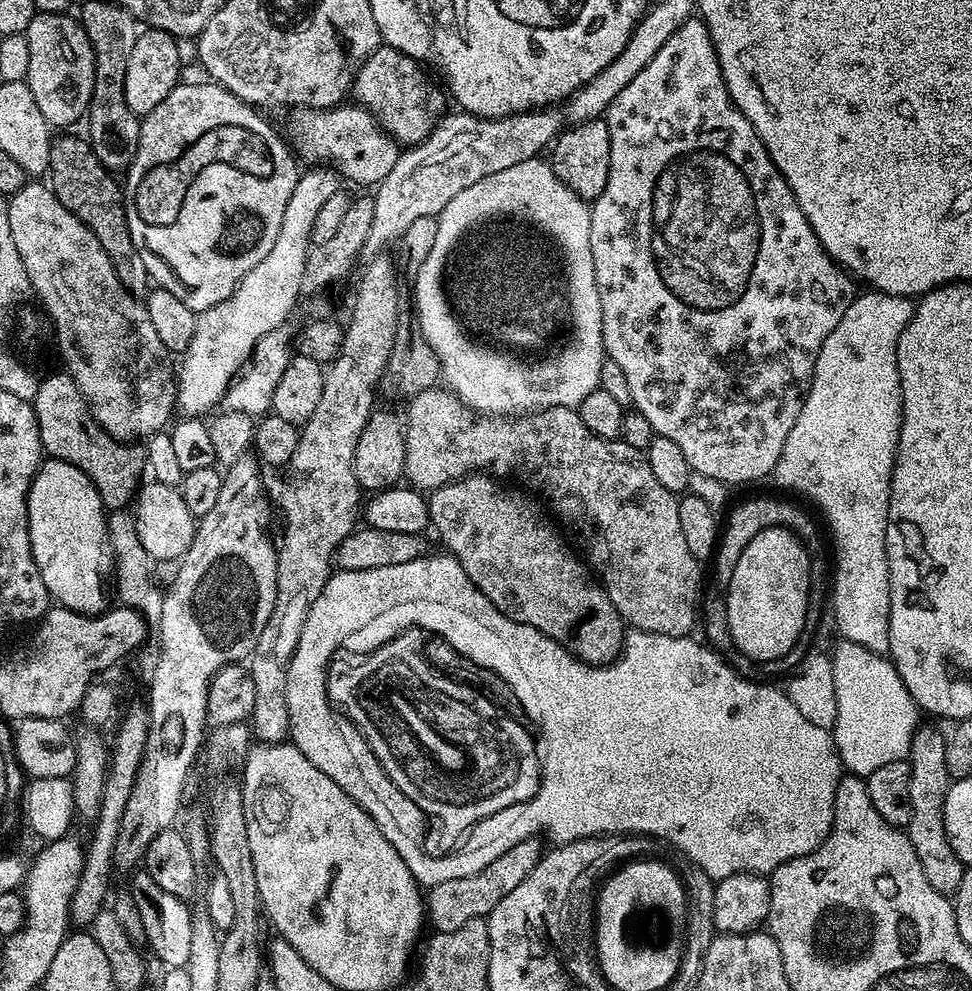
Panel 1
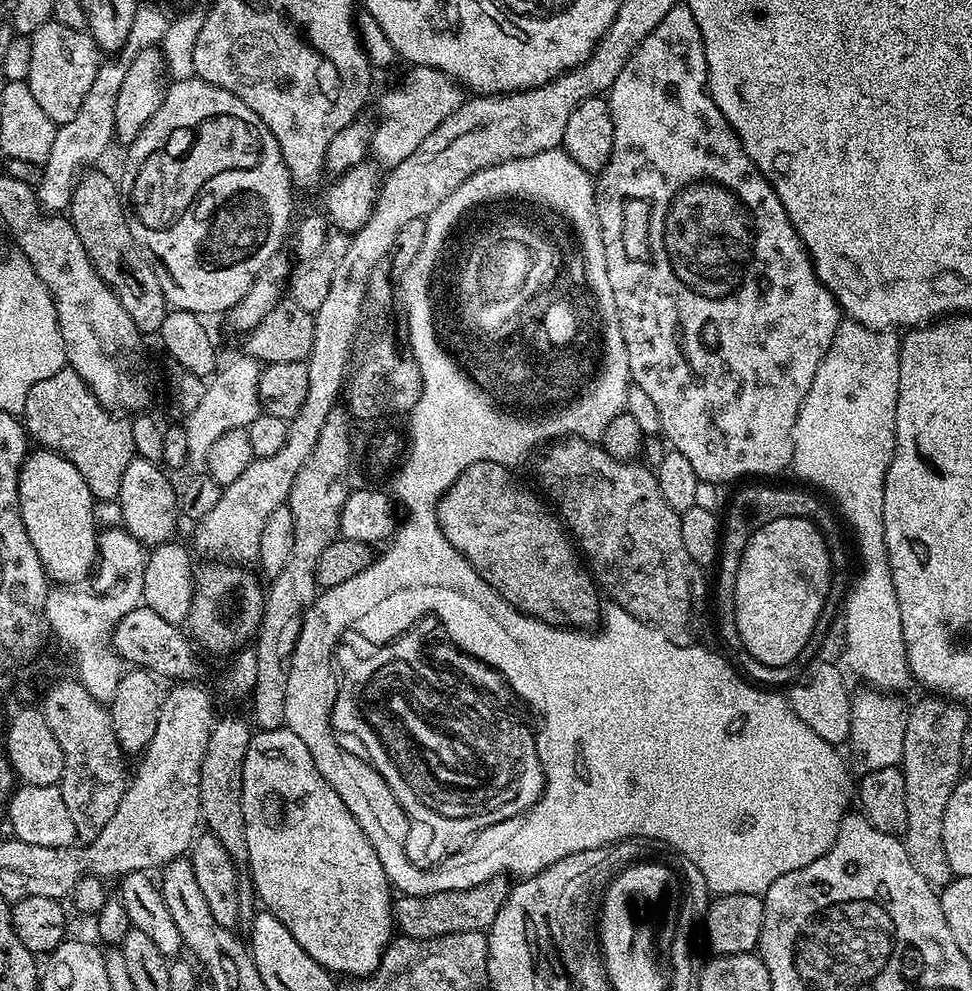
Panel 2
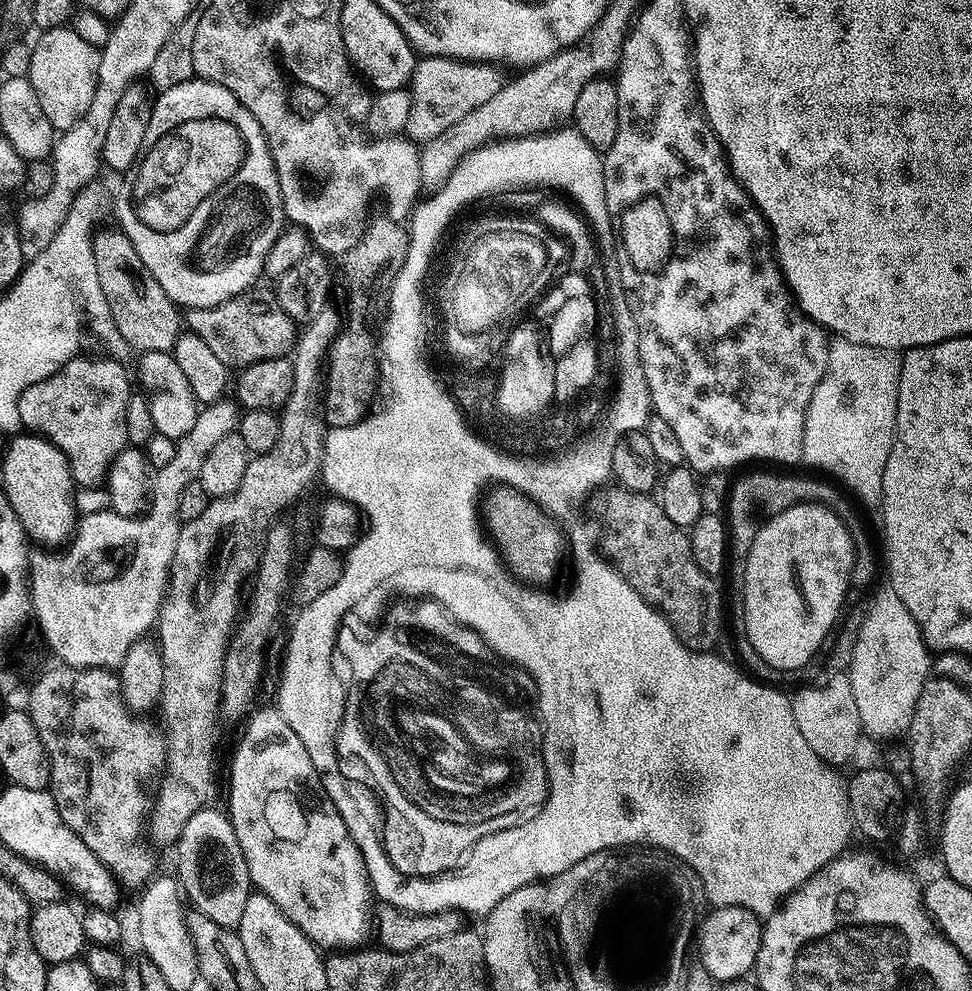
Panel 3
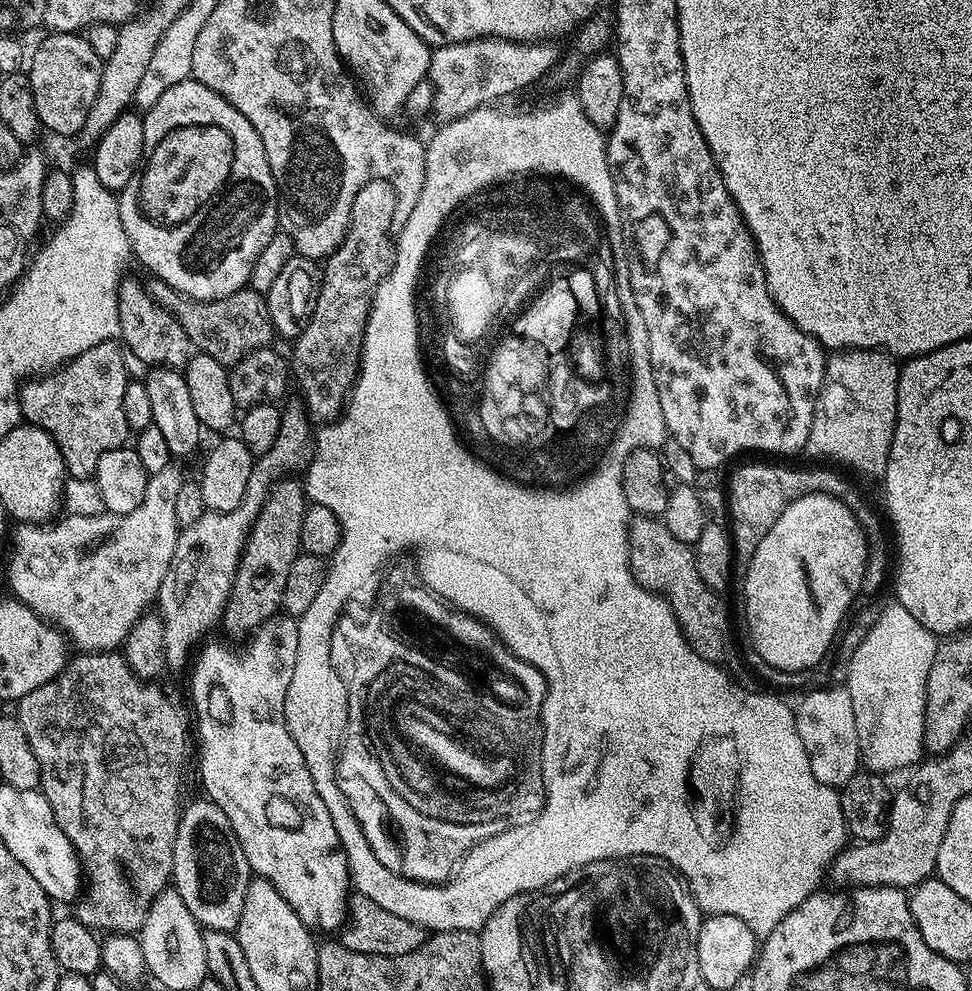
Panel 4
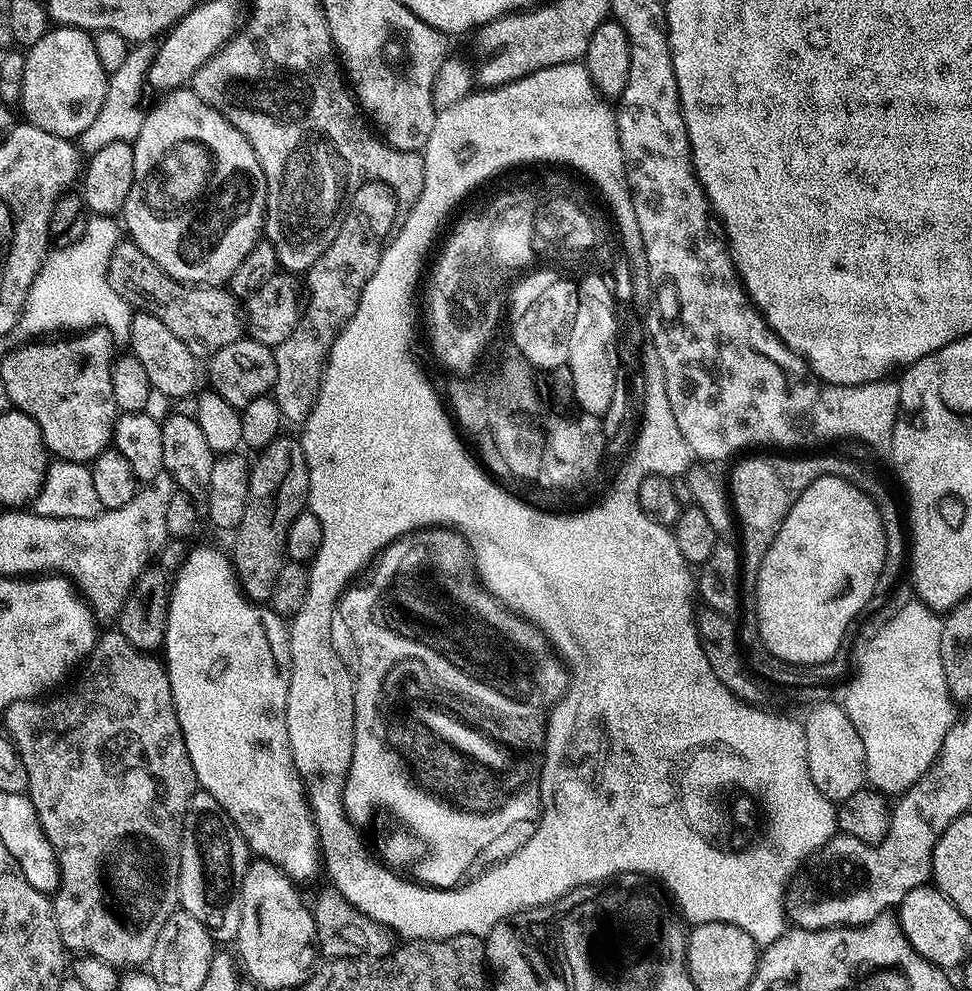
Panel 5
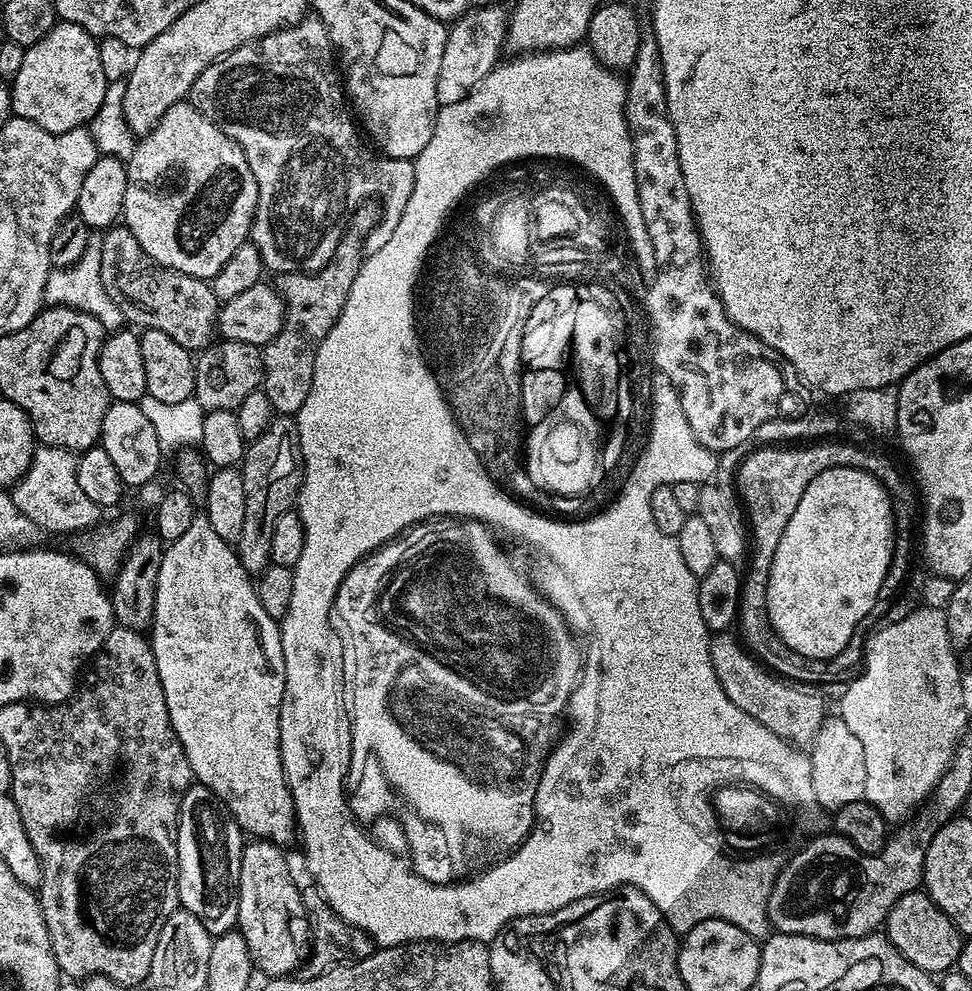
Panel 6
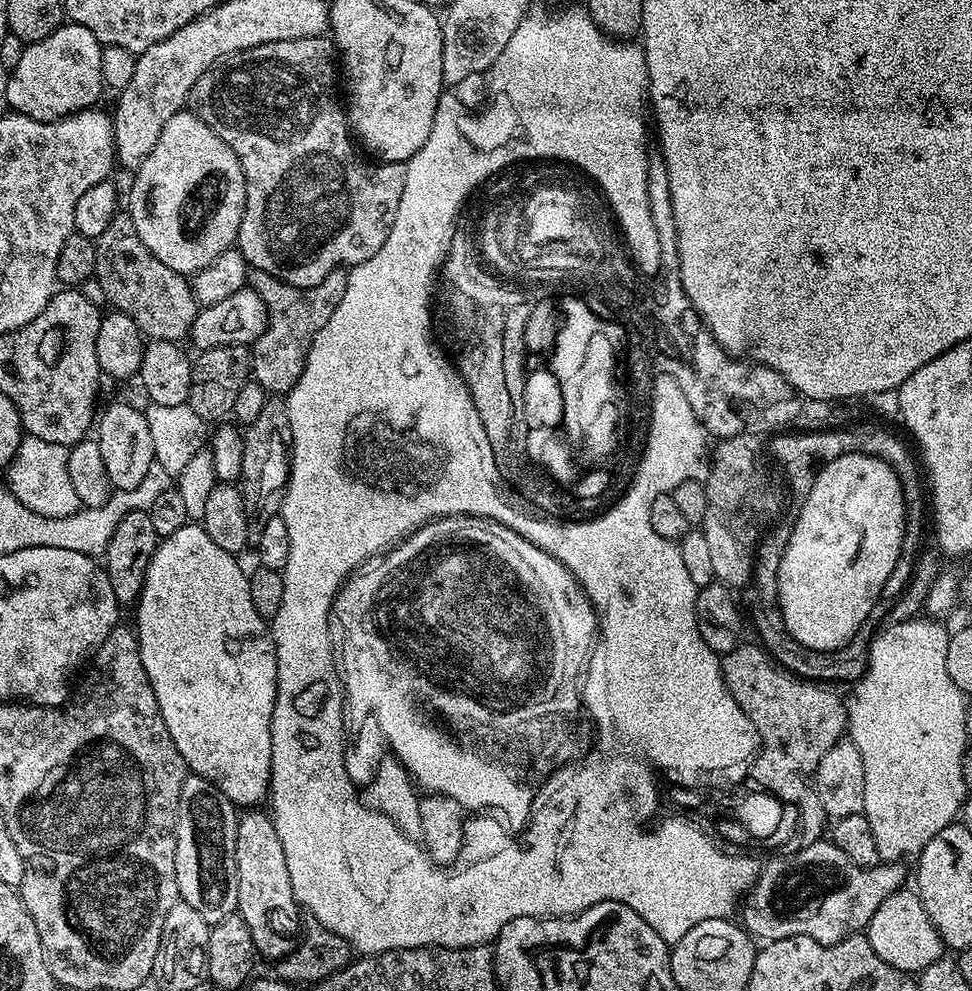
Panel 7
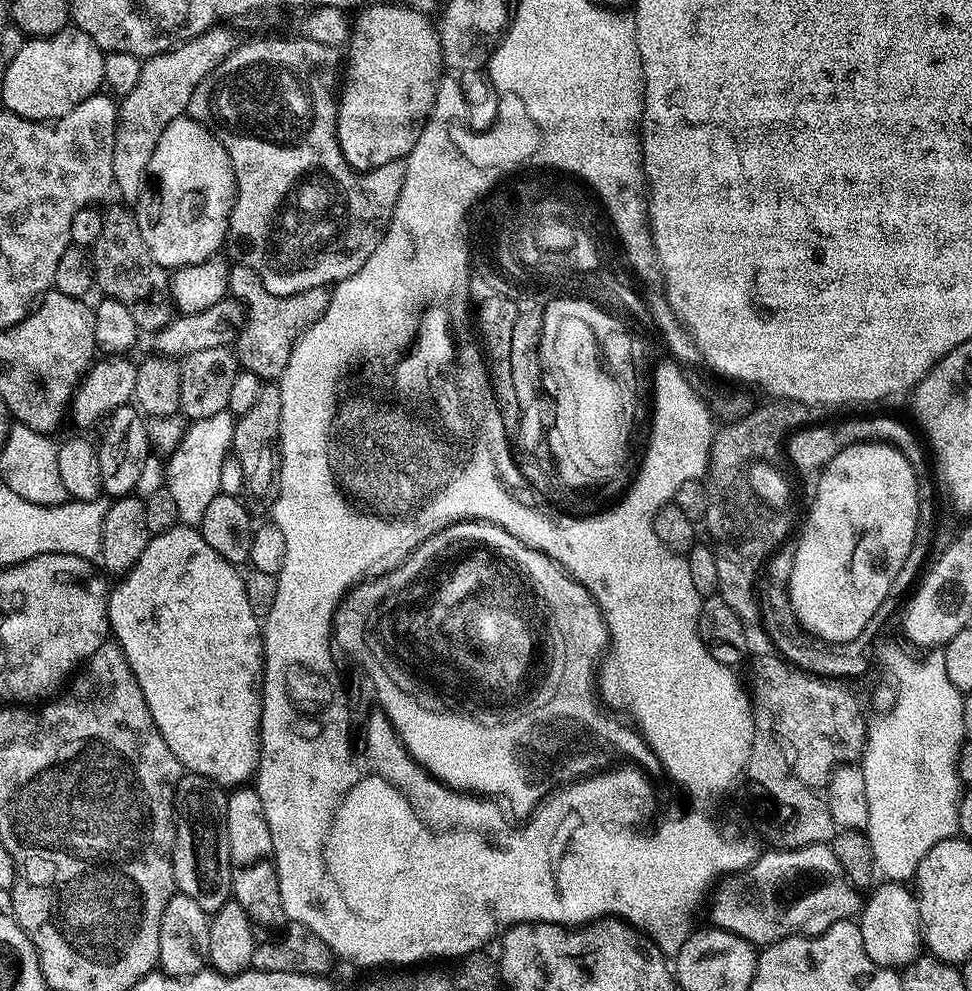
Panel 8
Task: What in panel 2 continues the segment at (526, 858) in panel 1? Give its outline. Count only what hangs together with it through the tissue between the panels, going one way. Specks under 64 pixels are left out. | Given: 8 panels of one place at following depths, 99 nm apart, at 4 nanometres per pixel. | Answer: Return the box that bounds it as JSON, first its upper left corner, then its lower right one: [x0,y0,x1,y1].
[392,874,509,940]

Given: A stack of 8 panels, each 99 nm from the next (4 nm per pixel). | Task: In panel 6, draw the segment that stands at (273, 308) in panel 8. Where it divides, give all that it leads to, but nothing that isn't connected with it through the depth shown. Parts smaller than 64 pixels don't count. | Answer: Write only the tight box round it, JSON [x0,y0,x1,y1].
[262,203,380,414]

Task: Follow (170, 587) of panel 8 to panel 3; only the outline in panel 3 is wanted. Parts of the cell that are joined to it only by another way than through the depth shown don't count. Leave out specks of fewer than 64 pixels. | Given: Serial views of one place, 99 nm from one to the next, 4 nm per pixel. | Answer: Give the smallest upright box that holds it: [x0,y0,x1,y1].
[226,706,374,950]

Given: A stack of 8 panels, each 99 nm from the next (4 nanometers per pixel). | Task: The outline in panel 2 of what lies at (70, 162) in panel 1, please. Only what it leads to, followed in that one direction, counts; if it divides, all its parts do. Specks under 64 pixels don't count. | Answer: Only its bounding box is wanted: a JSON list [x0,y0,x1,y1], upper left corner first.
[66,171,170,334]

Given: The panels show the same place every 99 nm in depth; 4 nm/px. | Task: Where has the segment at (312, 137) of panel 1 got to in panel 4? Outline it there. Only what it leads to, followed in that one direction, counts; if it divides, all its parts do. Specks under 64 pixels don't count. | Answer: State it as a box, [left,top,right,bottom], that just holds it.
[427,36,560,122]

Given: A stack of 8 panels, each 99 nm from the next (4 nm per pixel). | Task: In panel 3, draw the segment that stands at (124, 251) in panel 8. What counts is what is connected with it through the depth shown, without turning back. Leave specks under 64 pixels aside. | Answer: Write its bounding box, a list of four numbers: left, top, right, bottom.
[186,290,298,370]

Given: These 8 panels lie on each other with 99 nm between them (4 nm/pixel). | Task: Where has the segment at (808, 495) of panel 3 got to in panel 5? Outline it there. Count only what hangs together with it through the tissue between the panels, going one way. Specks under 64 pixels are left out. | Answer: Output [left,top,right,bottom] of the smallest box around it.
[730,454,906,589]

